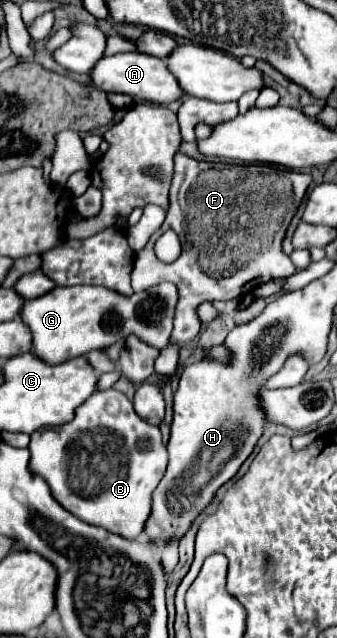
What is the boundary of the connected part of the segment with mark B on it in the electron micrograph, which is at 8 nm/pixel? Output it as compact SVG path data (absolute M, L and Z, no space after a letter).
M107 389L93 393L75 409L75 419L63 427L37 429L29 443L29 471L47 481L53 497L75 517L85 523L103 527L127 539L137 539L151 515L151 495L159 485L167 467L167 449L161 441L161 431L145 423L133 409L133 403L121 391Z

